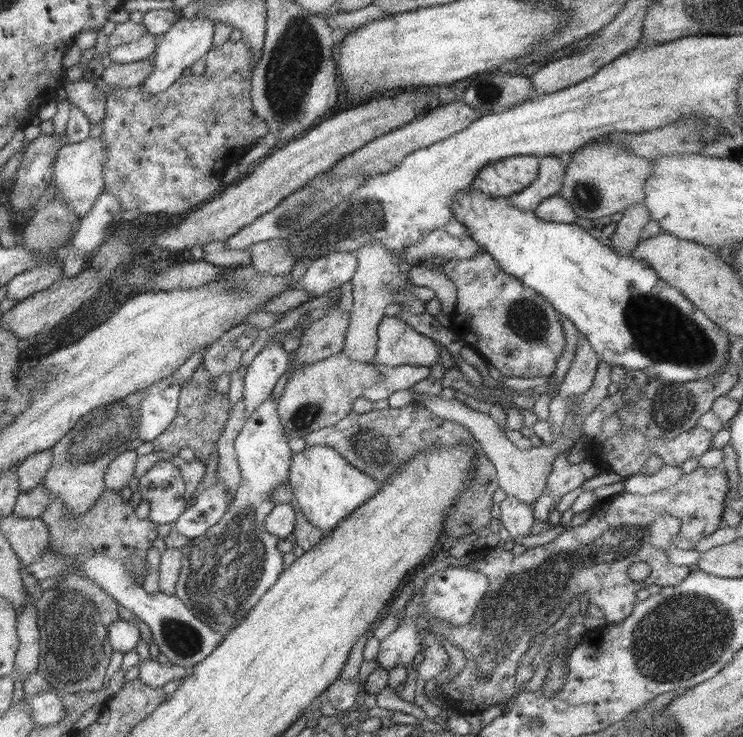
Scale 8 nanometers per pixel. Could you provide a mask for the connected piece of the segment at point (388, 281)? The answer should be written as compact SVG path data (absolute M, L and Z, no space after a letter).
M377 244L361 246L354 254L356 257L356 270L349 280L352 284L352 308L349 314L349 325L345 335L342 352L352 362L372 365L377 351L377 326L384 316L385 307L395 302L398 292L412 294L421 301L427 302L435 298L435 294L426 287L407 286L401 280L398 264L392 252Z

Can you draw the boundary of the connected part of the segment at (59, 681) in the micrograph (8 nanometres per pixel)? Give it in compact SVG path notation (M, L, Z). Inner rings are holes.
M73 567L65 569L61 575L55 575L57 585L51 589L45 589L41 597L36 600L35 616L37 616L37 628L39 632L39 652L37 670L46 678L53 689L65 693L93 692L103 687L103 678L107 670L111 653L114 651L109 644L109 625L119 620L117 603L113 597L109 597L103 589L97 587L91 579L83 577Z

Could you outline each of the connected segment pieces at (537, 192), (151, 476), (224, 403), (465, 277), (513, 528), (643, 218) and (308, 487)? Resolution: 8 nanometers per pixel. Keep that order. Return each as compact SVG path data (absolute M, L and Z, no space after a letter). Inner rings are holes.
M549 154L538 157L538 173L523 190L507 197L507 204L515 211L532 212L545 198L558 194L565 176L564 156Z
M159 459L138 477L137 491L150 504L146 519L155 524L175 522L186 507L183 477L169 460Z
M200 363L185 386L179 390L175 418L159 436L151 441L153 451L177 455L179 450L186 446L193 451L194 458L201 462L208 460L209 454L217 453L217 441L219 441L221 431L227 422L229 416L227 411L230 404L227 394L222 394L215 388L209 388L209 379L211 379L209 372Z
M483 251L469 259L446 261L442 264L441 272L457 288L457 300L446 325L461 338L465 346L473 349L486 364L499 370L503 377L533 378L549 376L553 372L566 342L556 310L545 298L503 272L497 262Z
M509 496L500 502L499 508L500 528L504 537L529 535L535 522L530 505Z
M633 203L622 211L623 217L617 222L617 227L611 236L609 247L620 256L629 256L633 248L640 242L639 233L650 221L645 205Z
M309 446L291 454L287 480L293 493L293 501L303 516L325 532L331 532L345 516L365 501L378 494L379 483L371 476L351 466L339 452L329 446Z

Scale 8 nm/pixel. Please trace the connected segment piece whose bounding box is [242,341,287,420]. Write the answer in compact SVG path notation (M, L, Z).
M269 342L246 366L243 376L243 414L245 420L249 414L271 394L275 382L287 368L287 358L279 342Z

